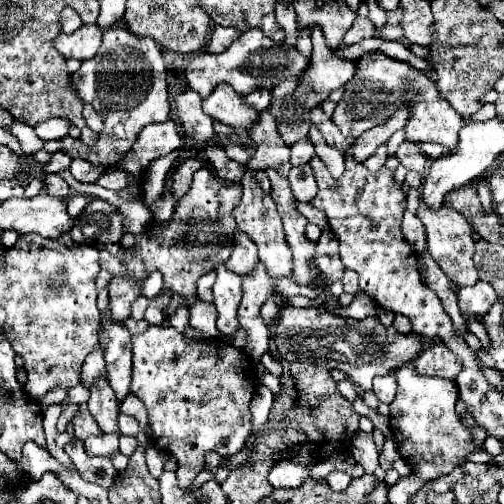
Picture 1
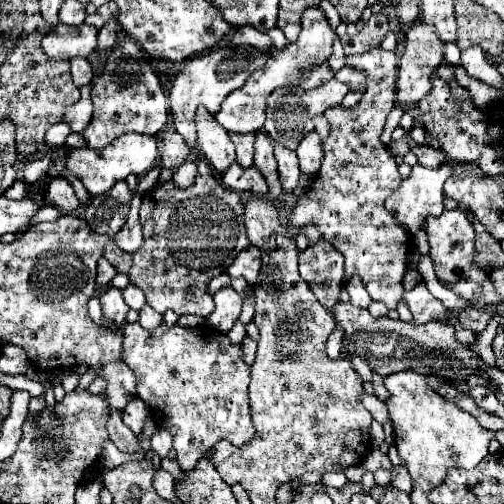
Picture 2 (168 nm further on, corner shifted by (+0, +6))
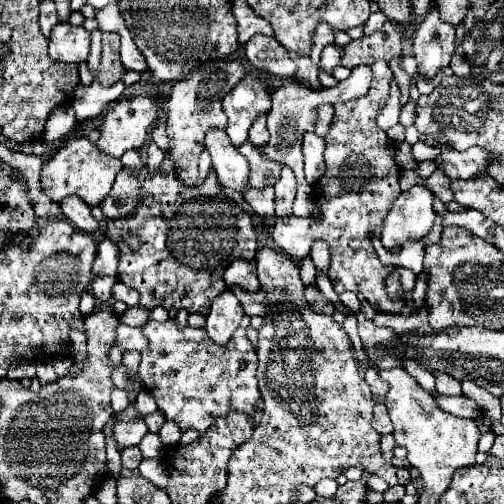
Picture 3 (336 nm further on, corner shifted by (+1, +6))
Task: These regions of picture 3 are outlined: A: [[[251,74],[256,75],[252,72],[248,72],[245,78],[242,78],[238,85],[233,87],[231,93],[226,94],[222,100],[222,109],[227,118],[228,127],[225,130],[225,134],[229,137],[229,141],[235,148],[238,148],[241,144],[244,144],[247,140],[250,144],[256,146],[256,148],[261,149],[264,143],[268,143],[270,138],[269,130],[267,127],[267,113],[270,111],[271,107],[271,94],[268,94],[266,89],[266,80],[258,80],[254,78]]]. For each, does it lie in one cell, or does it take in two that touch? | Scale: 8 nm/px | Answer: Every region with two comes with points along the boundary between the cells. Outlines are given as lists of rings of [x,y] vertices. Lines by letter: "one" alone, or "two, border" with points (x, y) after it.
A: two, border (266, 113), (261, 113), (252, 122), (248, 130), (248, 139)

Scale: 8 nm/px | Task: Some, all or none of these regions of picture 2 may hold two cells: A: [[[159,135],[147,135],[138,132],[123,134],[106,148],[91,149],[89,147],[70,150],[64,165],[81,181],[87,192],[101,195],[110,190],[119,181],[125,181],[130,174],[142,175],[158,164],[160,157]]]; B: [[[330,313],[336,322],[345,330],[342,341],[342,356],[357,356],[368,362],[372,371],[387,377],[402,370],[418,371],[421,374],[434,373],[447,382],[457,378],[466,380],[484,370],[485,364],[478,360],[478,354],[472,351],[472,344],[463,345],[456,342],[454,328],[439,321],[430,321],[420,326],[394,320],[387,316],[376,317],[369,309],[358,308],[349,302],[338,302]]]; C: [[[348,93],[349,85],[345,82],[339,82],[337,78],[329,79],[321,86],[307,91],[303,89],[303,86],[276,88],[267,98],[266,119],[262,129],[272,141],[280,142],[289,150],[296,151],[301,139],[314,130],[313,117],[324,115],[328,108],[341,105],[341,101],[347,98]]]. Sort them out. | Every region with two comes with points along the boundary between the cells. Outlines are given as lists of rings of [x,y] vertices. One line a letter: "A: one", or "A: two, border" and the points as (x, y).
A: one
B: one
C: one

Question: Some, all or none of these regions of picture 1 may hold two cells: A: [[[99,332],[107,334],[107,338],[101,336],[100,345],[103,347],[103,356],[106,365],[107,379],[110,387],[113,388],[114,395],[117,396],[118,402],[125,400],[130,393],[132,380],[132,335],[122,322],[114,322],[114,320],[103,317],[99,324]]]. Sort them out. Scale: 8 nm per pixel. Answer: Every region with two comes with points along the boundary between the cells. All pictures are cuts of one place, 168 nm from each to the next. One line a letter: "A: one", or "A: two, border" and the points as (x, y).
A: one

